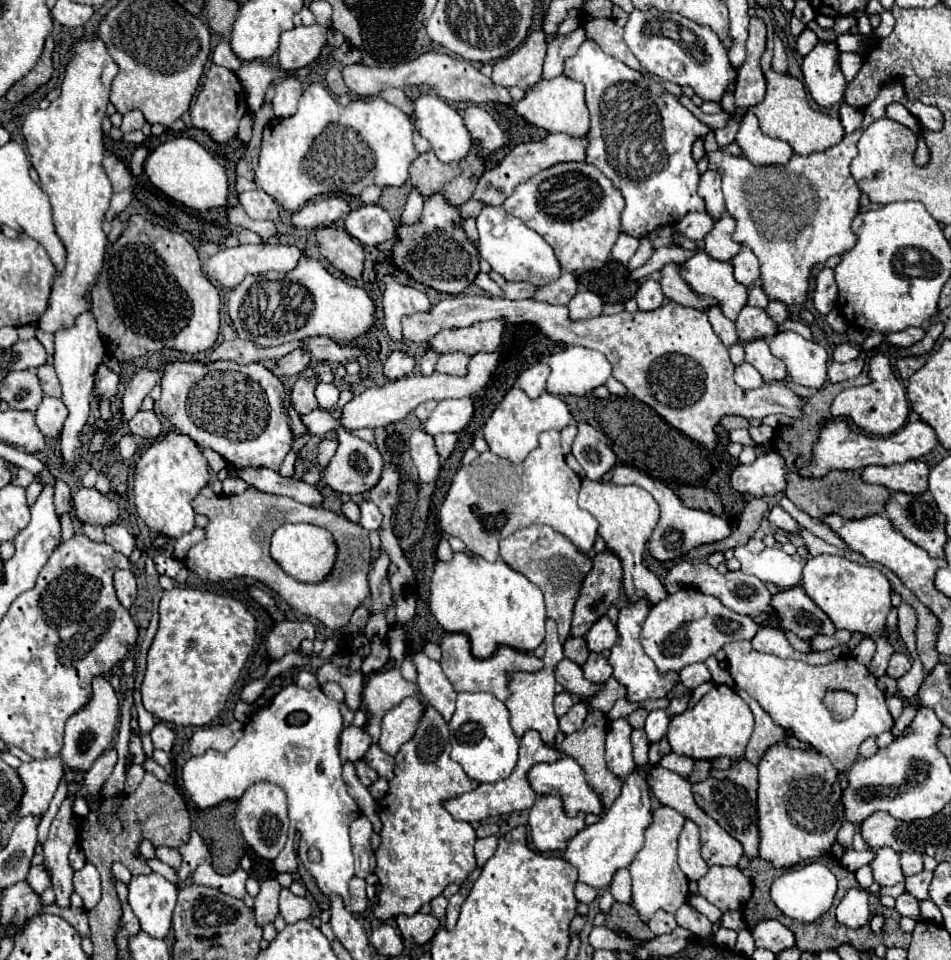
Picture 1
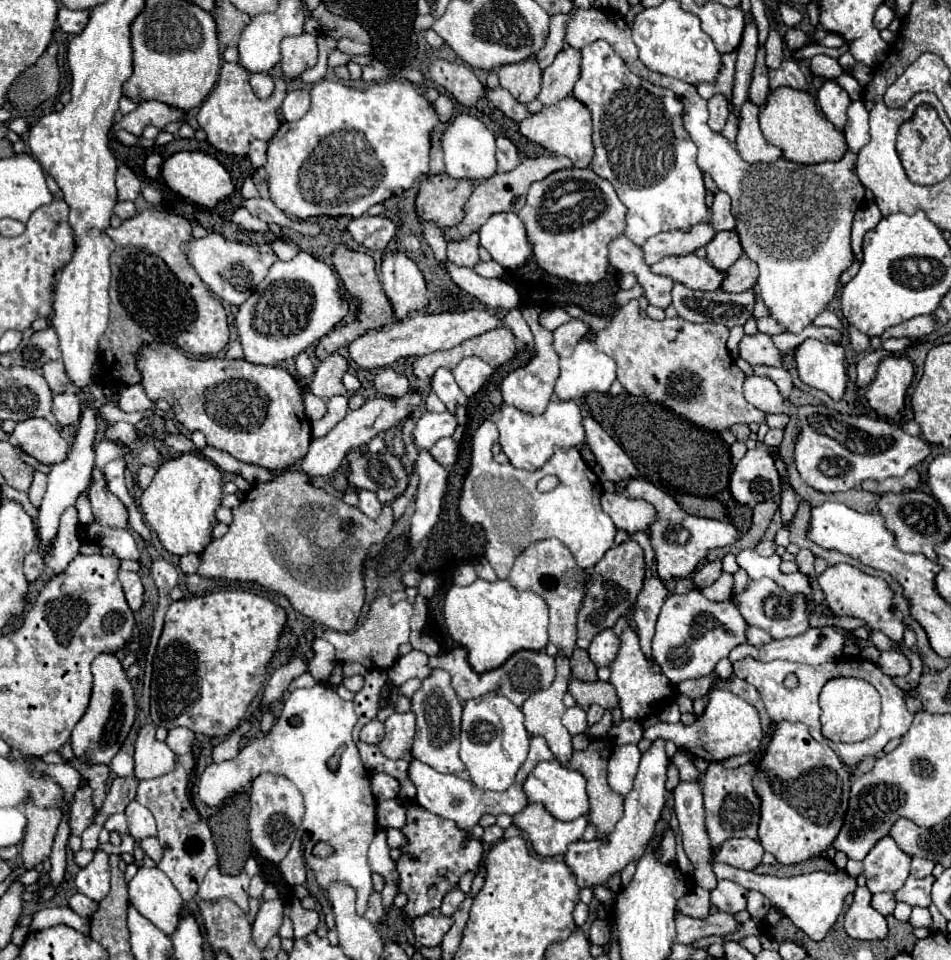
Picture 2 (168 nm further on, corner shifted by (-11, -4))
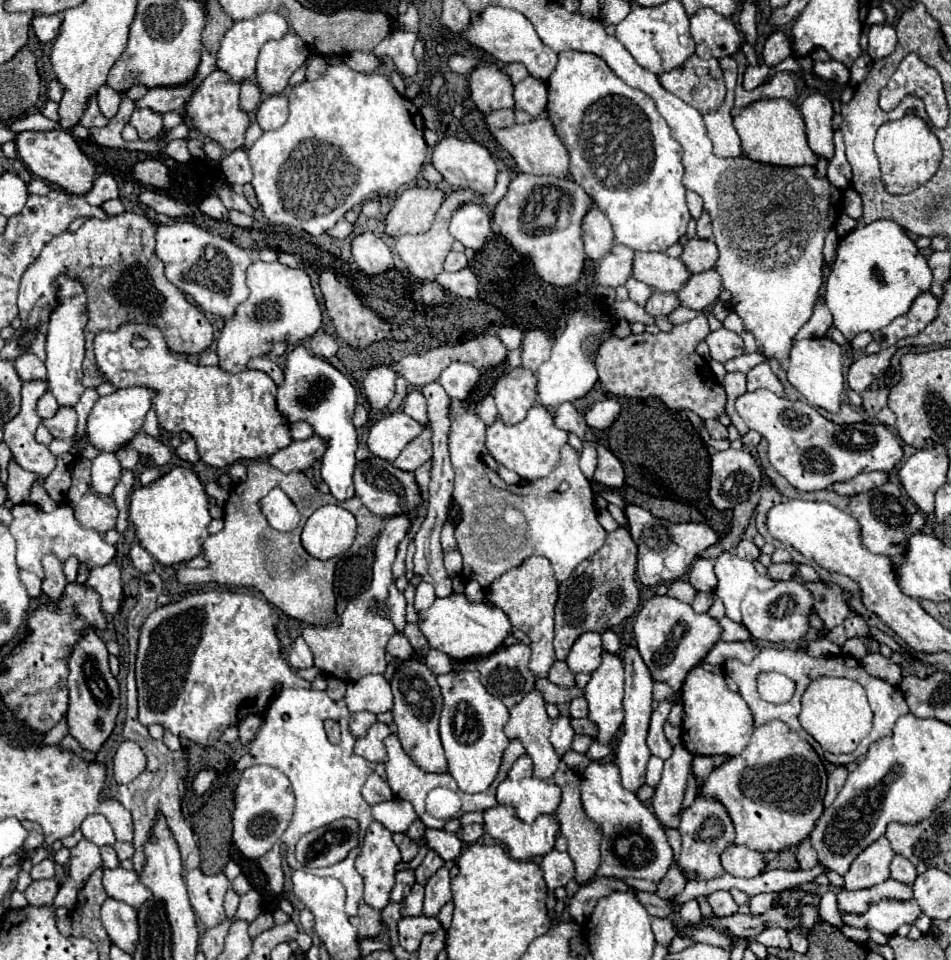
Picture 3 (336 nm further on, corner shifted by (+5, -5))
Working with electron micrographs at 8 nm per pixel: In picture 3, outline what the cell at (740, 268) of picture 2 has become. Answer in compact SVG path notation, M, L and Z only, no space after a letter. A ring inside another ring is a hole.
M712 268L702 274L692 274L688 284L678 292L678 298L682 306L692 310L704 310L708 308L722 292L722 280L720 274Z

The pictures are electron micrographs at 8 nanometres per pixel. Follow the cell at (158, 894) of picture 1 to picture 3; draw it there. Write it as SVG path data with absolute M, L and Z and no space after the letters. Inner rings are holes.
M104 870L104 890L110 898L130 904L134 910L138 910L148 898L152 898L152 892L140 882L140 876L136 870Z

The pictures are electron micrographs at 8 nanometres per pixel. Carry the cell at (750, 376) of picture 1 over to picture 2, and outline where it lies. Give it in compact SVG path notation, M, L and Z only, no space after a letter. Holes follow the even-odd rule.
M748 377L744 383L744 397L768 415L782 413L800 421L800 433L794 443L794 463L800 477L816 491L848 491L860 487L864 479L884 481L888 477L902 477L930 455L930 445L922 437L908 435L894 421L868 415L842 415L826 405L796 407L780 395L778 387L768 377Z

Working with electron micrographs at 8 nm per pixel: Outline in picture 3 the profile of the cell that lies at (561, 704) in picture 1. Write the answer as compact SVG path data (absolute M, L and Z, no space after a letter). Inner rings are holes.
M560 714L560 716L552 722L552 734L550 734L550 742L552 742L552 746L556 748L558 756L562 756L564 752L570 750L572 736L574 736L574 730L572 730L572 726L570 726L570 716Z

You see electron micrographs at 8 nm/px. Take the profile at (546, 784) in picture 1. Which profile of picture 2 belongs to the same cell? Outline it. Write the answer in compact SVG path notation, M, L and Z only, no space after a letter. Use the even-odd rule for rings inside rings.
M556 759L538 763L532 773L524 781L524 793L528 801L542 803L550 815L560 821L572 821L588 813L588 795L586 795L586 779L582 773L562 767Z

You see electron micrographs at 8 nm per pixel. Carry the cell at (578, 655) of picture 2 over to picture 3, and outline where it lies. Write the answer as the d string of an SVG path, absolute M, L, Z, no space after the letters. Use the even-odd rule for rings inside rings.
M556 660L552 664L550 674L548 674L548 680L552 680L558 686L564 686L564 688L574 688L576 686L574 674L572 674L572 670L568 668L568 664L564 660Z

